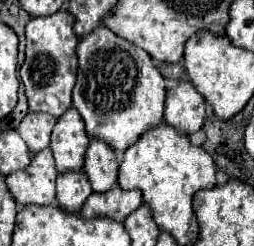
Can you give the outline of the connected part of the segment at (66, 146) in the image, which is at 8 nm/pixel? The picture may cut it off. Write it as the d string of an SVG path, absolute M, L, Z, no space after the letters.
M68 107L62 117L58 117L50 149L54 151L58 173L76 171L84 165L84 153L88 149L88 133L84 129L84 121L76 107Z

